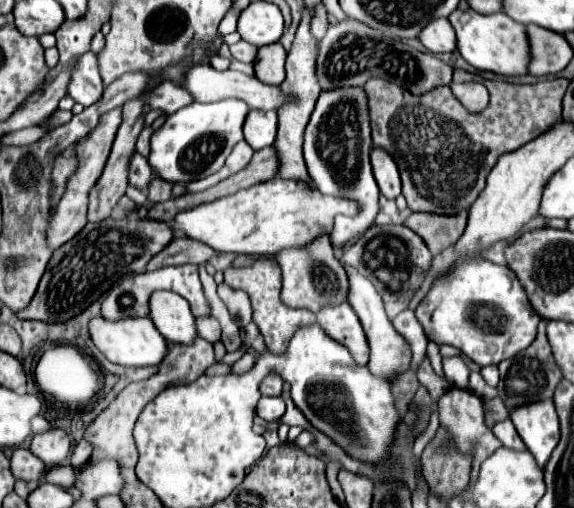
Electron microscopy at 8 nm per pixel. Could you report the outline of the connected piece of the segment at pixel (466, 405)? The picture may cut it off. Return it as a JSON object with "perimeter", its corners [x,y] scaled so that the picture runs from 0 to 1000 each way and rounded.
{"perimeter":[[[782,766],[768,778],[768,785],[761,789],[765,801],[765,833],[779,837],[779,844],[786,844],[786,860],[793,860],[793,876],[800,876],[800,884],[807,884],[807,892],[821,892],[824,900],[824,915],[821,915],[821,947],[828,951],[828,939],[834,935],[834,915],[855,896],[862,892],[862,884],[873,880],[873,868],[855,852],[855,844],[848,844],[845,829],[841,829],[841,789],[824,778],[817,766]]]}

